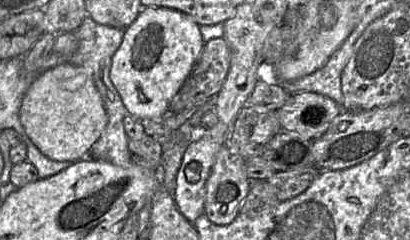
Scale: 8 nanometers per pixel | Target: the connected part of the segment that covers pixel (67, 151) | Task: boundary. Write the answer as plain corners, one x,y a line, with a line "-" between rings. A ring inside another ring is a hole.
68,62
39,73
25,93
20,110
21,124
38,150
54,161
76,162
99,139
108,115
91,75
91,69

